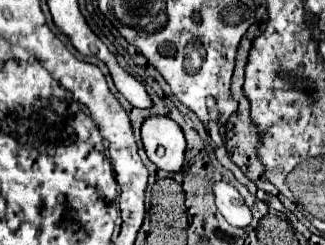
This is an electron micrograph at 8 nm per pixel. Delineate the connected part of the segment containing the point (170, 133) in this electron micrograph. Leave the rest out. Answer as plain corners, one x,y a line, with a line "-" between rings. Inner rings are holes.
154,116
142,124
142,142
148,158
166,172
180,172
184,164
186,138
182,128
166,118

